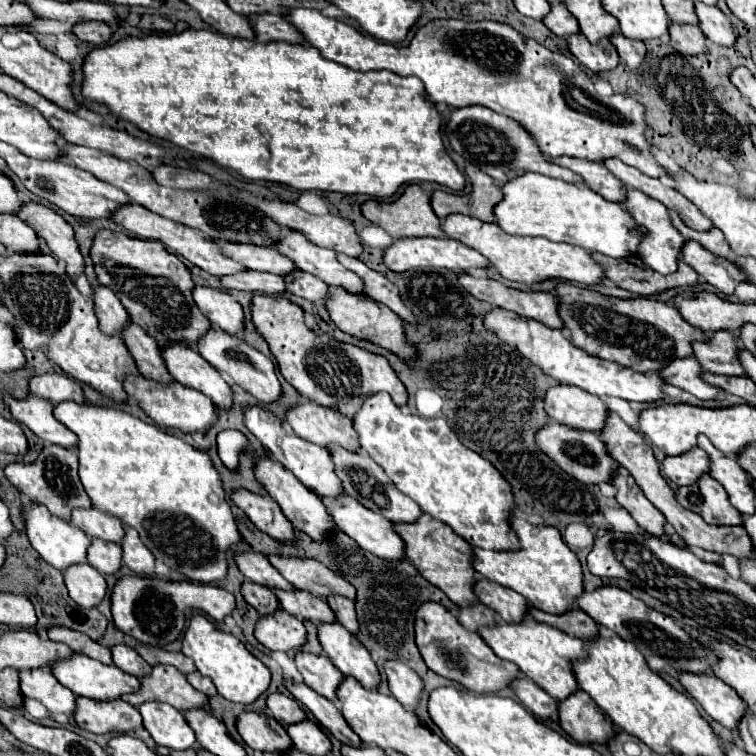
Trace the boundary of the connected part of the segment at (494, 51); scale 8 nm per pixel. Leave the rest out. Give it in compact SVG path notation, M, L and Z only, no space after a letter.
M310 8L286 10L284 18L292 20L292 24L296 24L296 28L300 28L304 36L308 36L308 42L320 48L320 52L328 60L334 60L338 64L344 64L360 72L390 70L400 76L418 76L424 82L426 98L430 102L444 102L452 108L480 104L498 114L514 118L518 124L522 124L530 132L536 146L552 158L576 156L576 158L598 162L598 160L616 156L624 164L630 164L652 178L666 176L666 170L654 160L648 148L648 142L644 138L646 120L644 120L644 106L640 102L636 102L634 98L622 96L622 94L612 94L608 98L596 94L592 80L586 76L586 72L580 68L578 62L574 62L572 58L560 52L552 52L544 48L542 44L534 42L532 38L522 36L508 24L494 22L494 20L480 20L480 22L454 20L454 18L430 20L426 22L426 26L416 30L408 46L396 46L396 44L376 40L368 34L362 34L346 22L322 16L318 10L310 10Z

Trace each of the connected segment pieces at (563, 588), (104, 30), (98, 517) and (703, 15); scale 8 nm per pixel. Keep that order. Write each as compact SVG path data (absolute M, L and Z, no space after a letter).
M520 516L512 518L512 528L520 536L520 550L518 552L488 552L474 548L474 568L484 578L512 588L514 592L522 594L534 608L542 612L550 612L560 616L560 612L568 612L568 608L578 608L576 600L584 594L584 574L578 556L566 546L562 534L548 526L542 528L538 534L532 534L530 522Z
M80 22L80 24L74 24L72 32L82 42L102 46L112 36L112 26L108 26L104 22Z
M98 508L74 510L72 522L80 530L84 530L90 538L100 538L100 540L108 540L108 542L116 542L116 544L122 544L122 540L124 540L124 526L120 524L120 520L116 520L116 516L100 512Z
M696 4L696 14L700 18L700 30L706 34L706 38L718 46L736 46L736 30L732 22L724 16L724 12L718 6L706 6Z

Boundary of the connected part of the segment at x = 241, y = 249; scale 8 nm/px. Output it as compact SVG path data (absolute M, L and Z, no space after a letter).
M212 240L220 252L226 256L232 256L236 262L244 264L250 270L260 270L260 272L272 272L272 274L288 274L296 270L290 258L282 256L274 248L256 248L254 244L230 244L226 240Z

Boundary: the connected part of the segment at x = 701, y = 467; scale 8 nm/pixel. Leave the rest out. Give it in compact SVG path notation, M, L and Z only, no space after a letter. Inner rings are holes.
M692 448L680 456L666 456L660 470L676 486L686 486L698 480L702 472L708 472L708 456L702 448Z

